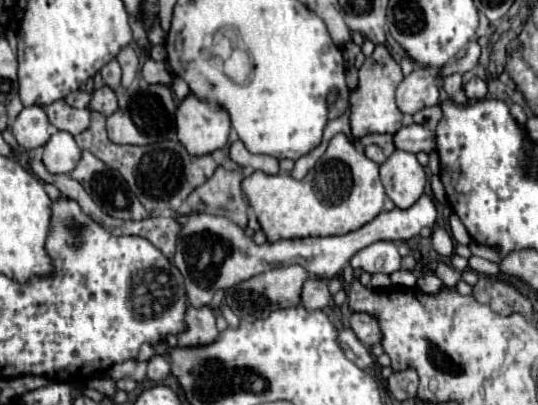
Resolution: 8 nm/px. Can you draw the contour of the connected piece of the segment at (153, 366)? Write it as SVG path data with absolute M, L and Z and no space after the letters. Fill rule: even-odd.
M152 356L148 360L148 378L154 382L164 380L170 374L170 364L166 356Z

